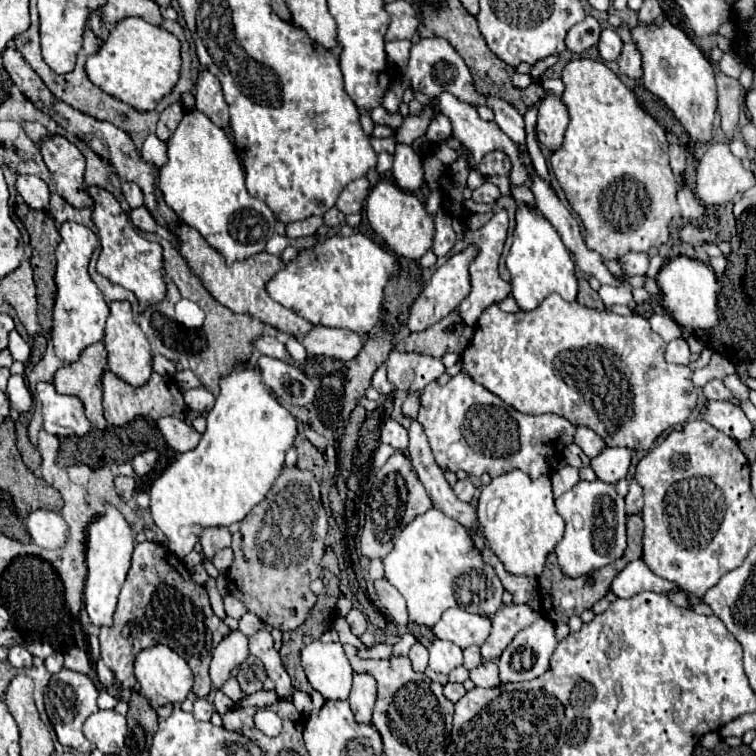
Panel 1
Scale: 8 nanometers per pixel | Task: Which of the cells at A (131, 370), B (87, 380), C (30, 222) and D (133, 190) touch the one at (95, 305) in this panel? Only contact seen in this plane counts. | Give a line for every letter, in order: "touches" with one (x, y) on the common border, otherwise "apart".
A: touches (106, 320)
B: touches (82, 350)
C: touches (54, 279)
D: apart

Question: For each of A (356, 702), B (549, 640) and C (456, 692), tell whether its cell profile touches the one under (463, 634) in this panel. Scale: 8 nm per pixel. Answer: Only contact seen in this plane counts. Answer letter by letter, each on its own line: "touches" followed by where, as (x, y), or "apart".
A: apart
B: apart
C: apart

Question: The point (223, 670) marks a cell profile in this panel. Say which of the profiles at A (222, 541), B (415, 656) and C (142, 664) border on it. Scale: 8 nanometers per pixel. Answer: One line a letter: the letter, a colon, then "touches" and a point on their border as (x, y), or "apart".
A: apart
B: apart
C: apart

